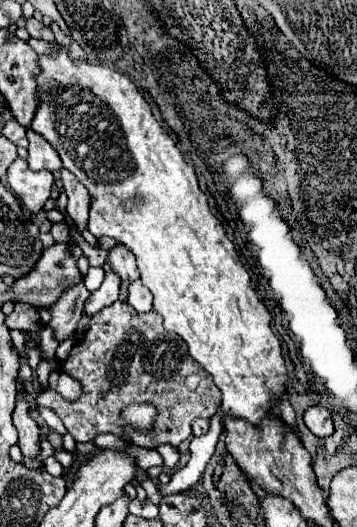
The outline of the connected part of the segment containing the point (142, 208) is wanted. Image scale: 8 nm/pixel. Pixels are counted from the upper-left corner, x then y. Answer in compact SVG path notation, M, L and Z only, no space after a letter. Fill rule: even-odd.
M55 44L53 48L53 54L41 54L39 56L39 76L37 76L37 86L39 86L39 108L35 110L35 116L31 120L31 130L45 136L45 140L57 150L61 162L65 164L65 168L69 172L75 174L75 178L89 190L89 194L93 196L93 204L91 204L91 214L89 214L89 232L97 238L101 236L111 236L115 238L117 242L121 242L123 246L127 246L135 258L137 258L137 268L141 272L141 282L151 290L153 294L153 310L159 312L163 316L163 326L171 332L177 332L189 346L189 352L193 356L193 360L197 360L211 376L213 376L213 382L219 386L221 394L223 394L223 400L221 400L221 410L211 418L211 428L205 436L201 438L193 438L191 440L191 460L185 468L177 470L173 476L171 476L171 482L169 484L157 484L157 490L161 496L167 496L167 494L175 494L175 492L183 492L187 488L191 488L193 484L197 484L199 476L203 474L209 458L213 456L215 452L215 446L217 446L217 438L221 434L221 416L223 414L229 414L229 416L237 416L237 418L243 418L243 420L249 420L251 424L259 424L261 418L267 414L267 410L271 408L271 394L277 394L281 396L285 392L285 364L283 364L283 356L281 356L281 342L279 338L273 334L271 330L271 314L269 310L265 308L265 304L259 302L255 290L251 288L251 278L249 278L249 272L243 268L239 256L237 256L237 250L233 246L233 242L227 238L225 234L225 228L221 226L221 222L213 216L211 208L209 208L209 202L207 202L207 196L201 192L201 188L197 186L197 178L195 178L195 170L191 164L183 162L183 154L179 152L179 148L175 146L175 142L169 138L169 134L161 128L161 124L155 120L153 112L151 112L151 106L147 104L147 100L141 96L141 92L137 90L137 86L125 76L125 74L119 74L107 66L95 66L95 64L89 64L85 60L73 60L67 52L67 48Z

